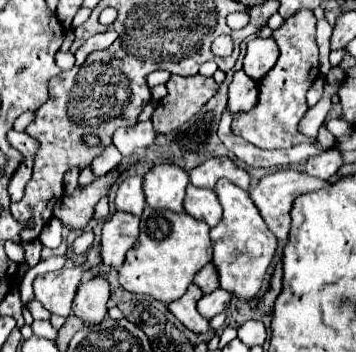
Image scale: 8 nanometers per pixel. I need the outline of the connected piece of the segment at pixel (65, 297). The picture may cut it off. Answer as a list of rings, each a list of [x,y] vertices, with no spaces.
[[[95,246],[87,252],[87,260],[81,266],[65,266],[55,272],[47,272],[35,278],[35,300],[39,300],[51,314],[69,316],[71,314],[71,302],[75,298],[77,286],[81,282],[81,276],[93,266],[101,262],[99,252]]]

